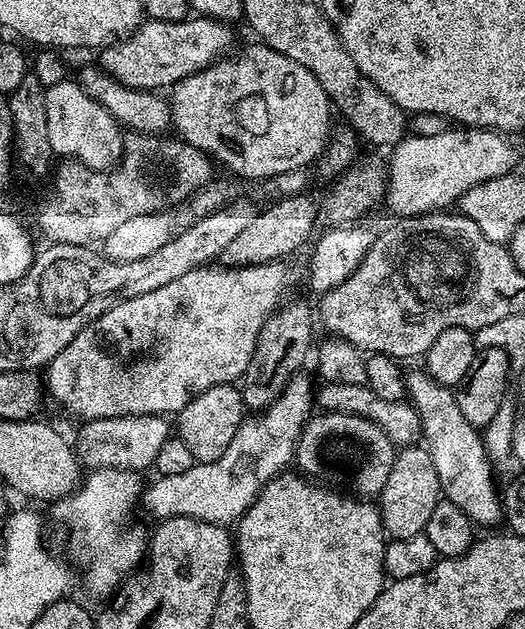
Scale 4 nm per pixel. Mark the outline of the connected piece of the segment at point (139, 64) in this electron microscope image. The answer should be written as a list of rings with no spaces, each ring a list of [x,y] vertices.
[[[192,17],[183,23],[163,23],[157,19],[148,19],[141,22],[132,34],[103,48],[99,52],[98,63],[107,75],[122,85],[133,87],[135,91],[160,93],[227,56],[233,50],[232,30],[227,23],[203,17]]]

